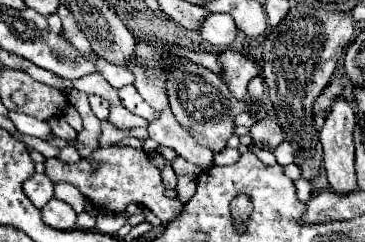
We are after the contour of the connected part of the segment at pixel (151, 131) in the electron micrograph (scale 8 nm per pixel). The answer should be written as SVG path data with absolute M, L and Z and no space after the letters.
M170 109L162 111L158 121L149 123L147 131L151 139L170 147L190 163L196 163L202 169L214 165L214 153L206 151L206 147L198 147L198 143L190 139L190 133L178 123Z

